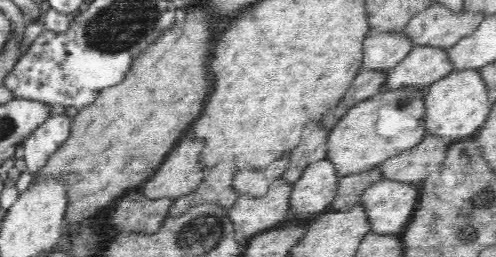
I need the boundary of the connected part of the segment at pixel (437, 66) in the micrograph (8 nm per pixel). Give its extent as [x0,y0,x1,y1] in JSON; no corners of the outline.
[382,46,454,89]

